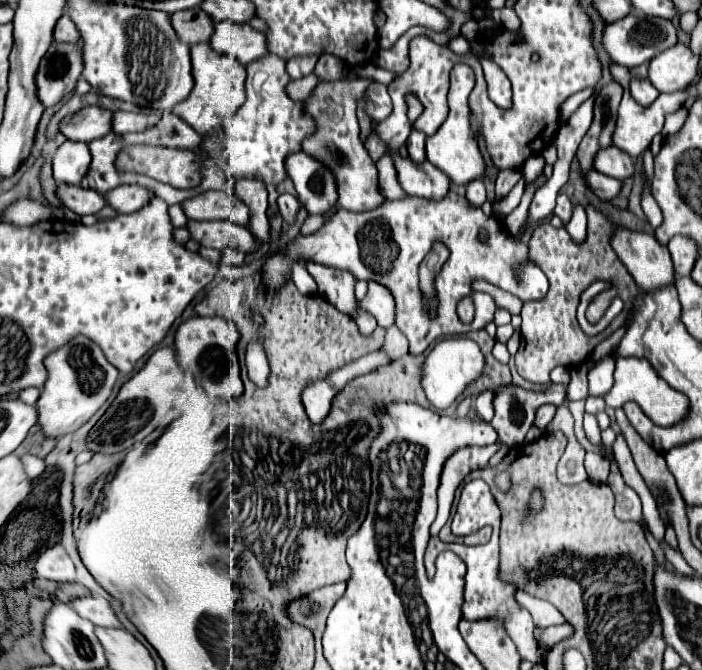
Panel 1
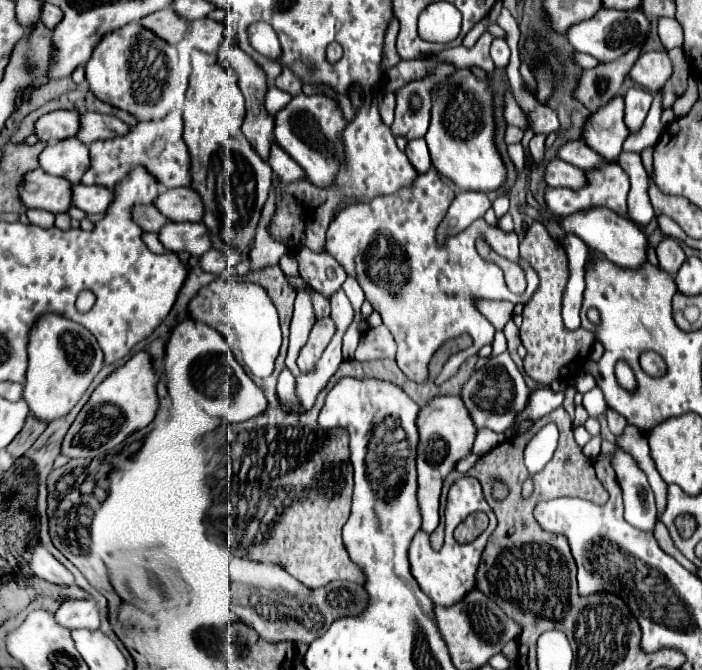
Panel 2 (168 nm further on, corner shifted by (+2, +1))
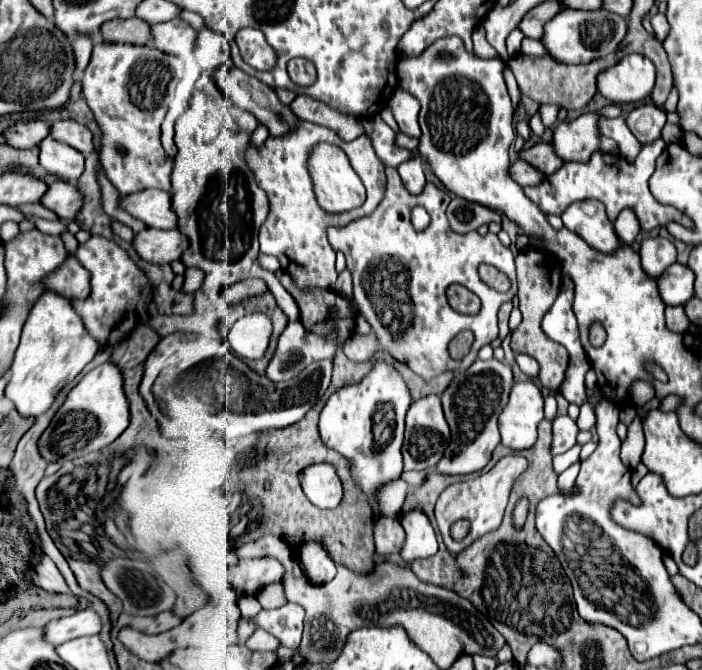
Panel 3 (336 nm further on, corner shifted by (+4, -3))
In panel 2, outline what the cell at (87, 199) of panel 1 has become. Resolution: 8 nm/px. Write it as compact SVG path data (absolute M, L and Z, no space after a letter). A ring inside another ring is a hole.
M42 168L28 172L20 184L20 198L28 208L68 212L72 208L72 182L46 174Z

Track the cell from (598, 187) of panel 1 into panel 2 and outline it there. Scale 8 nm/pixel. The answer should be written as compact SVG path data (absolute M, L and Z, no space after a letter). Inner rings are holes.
M556 158L546 164L546 182L548 186L564 186L576 190L586 184L586 172Z

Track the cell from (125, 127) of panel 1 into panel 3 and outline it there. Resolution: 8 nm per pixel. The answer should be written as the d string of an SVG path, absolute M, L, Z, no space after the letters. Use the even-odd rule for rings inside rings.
M56 120L56 122L52 122L50 134L52 134L54 140L64 142L64 144L76 148L76 150L82 152L84 156L86 156L90 150L94 150L90 130L84 128L84 126L78 124L78 122L74 122L74 120Z

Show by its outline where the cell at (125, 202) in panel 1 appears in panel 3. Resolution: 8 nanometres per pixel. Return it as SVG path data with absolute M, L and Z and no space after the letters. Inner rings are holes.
M56 180L48 184L46 196L42 196L40 204L52 210L60 220L72 220L82 206L82 196L74 184Z

